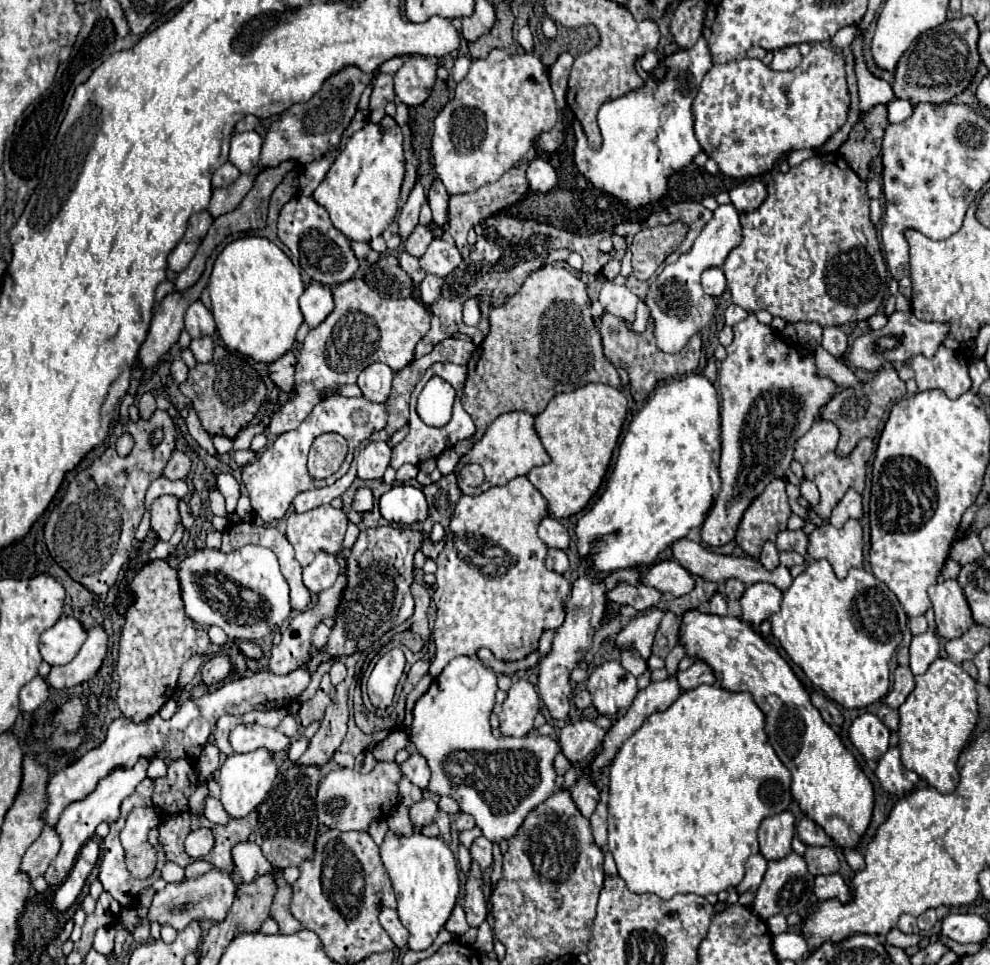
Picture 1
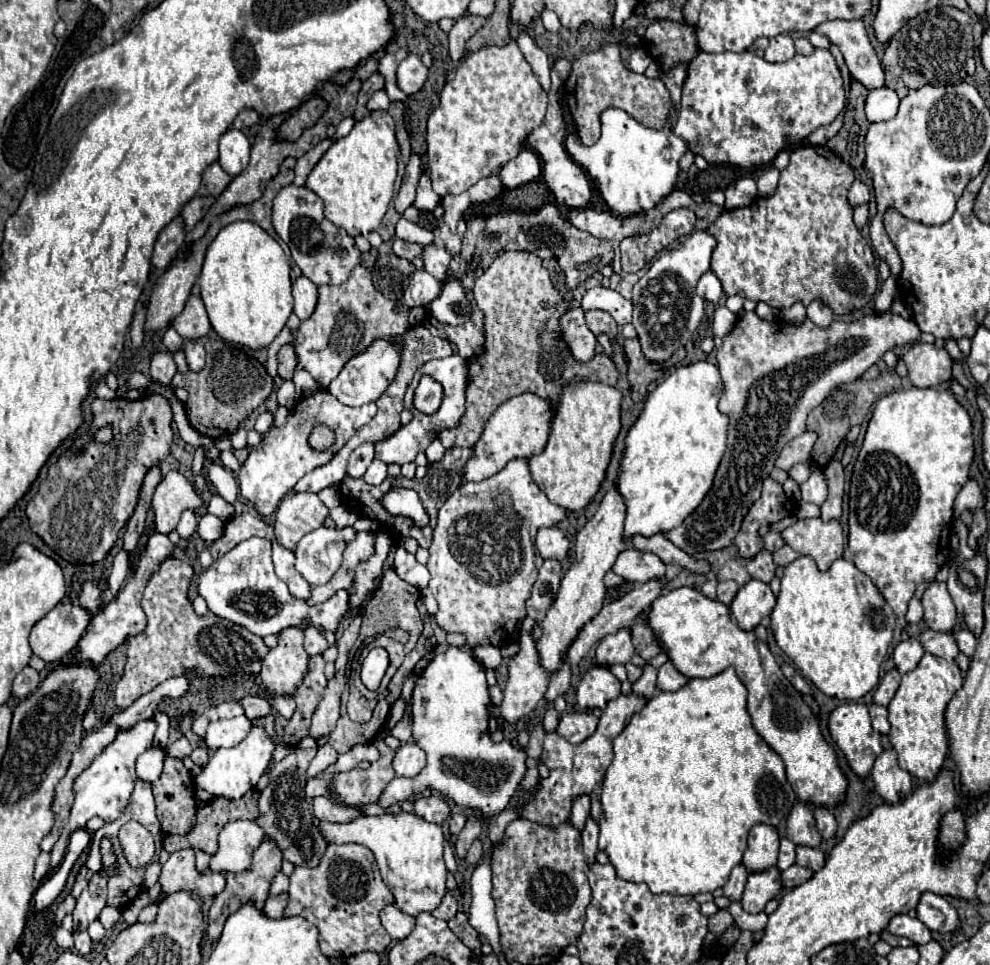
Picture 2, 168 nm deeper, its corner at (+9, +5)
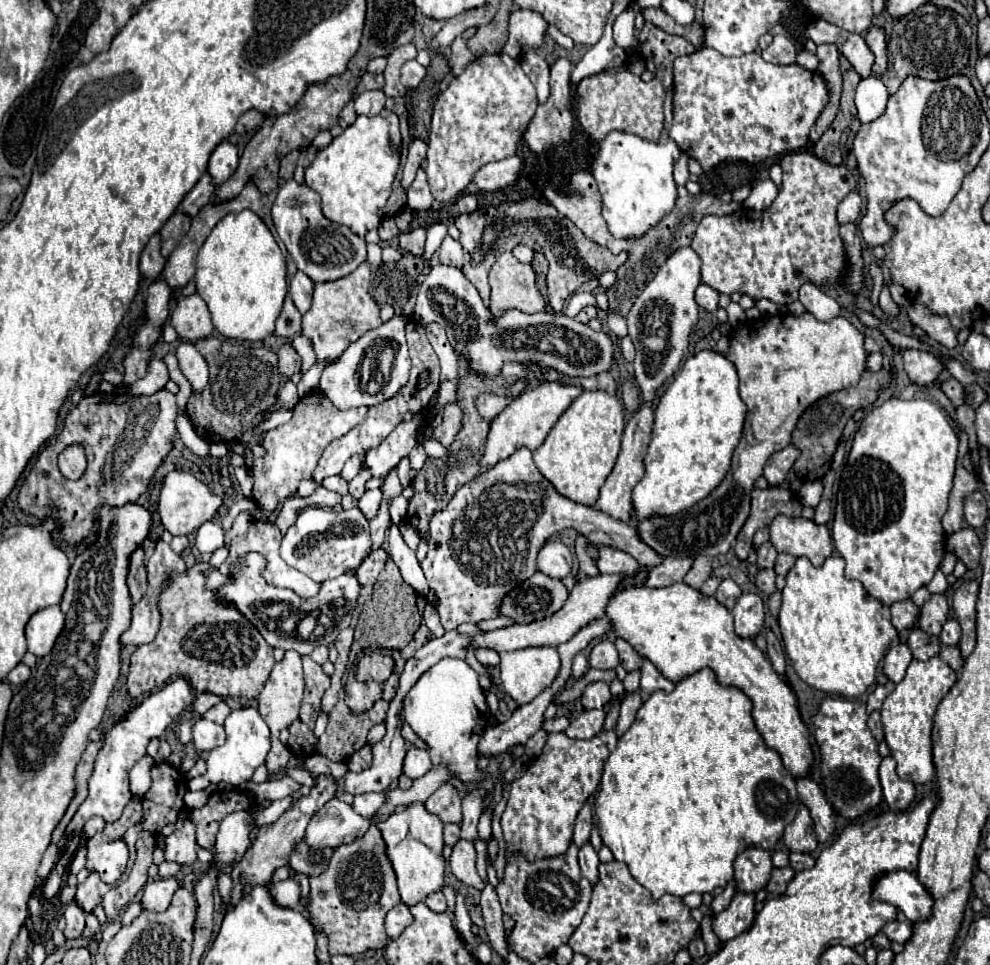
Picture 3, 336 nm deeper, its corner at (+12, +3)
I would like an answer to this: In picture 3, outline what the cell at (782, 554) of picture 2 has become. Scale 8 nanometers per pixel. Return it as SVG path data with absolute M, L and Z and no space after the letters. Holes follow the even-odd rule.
M778 554L776 566L774 566L776 574L786 576L786 574L788 574L788 570L794 566L794 562L796 562L796 558L794 558L794 556L790 556L790 554Z

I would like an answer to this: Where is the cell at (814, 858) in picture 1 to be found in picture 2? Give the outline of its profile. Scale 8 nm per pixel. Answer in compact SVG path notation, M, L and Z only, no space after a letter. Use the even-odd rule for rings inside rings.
M797 846L797 864L807 866L817 872L817 868L825 866L825 852L821 848L811 846Z

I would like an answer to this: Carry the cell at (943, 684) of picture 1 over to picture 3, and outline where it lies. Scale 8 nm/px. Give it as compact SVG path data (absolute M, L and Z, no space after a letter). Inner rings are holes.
M938 656L922 662L912 660L904 680L896 686L896 690L882 704L882 726L886 734L886 744L890 748L892 758L896 760L896 772L902 780L910 780L914 784L926 784L934 776L932 764L932 718L940 700L948 694L948 690L956 682L956 672L942 662Z

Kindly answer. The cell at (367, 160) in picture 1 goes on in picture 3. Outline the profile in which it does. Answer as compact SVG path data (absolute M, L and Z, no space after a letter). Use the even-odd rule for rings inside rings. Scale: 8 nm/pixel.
M384 108L376 116L358 116L352 126L320 150L306 170L306 184L320 194L324 216L348 226L362 238L368 230L378 228L394 176L400 168L400 144L398 116Z

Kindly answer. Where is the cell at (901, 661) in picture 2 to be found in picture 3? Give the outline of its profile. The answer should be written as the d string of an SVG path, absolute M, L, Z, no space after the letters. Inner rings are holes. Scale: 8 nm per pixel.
M898 644L894 648L888 650L886 658L884 658L884 674L888 676L888 680L892 680L894 684L898 684L904 674L906 674L906 668L908 664L912 662L912 654L910 654L910 648L906 644Z

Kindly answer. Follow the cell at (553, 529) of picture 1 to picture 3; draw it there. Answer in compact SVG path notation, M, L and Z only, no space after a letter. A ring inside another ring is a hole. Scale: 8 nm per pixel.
M546 542L538 554L538 570L550 578L564 580L572 570L572 554L562 542Z

